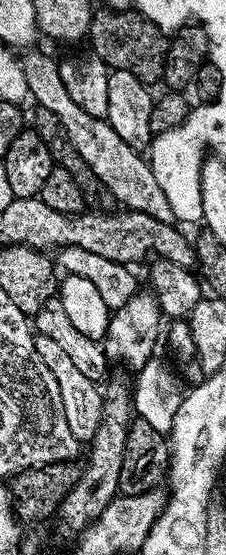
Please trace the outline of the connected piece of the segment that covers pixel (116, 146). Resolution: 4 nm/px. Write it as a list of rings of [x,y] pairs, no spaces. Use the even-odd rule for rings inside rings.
[[[26,52],[23,57],[23,68],[29,88],[28,96],[34,97],[34,102],[38,106],[51,111],[59,119],[66,129],[66,135],[75,145],[76,151],[79,151],[79,155],[83,157],[88,167],[91,167],[91,171],[98,176],[98,179],[106,184],[107,190],[114,195],[118,206],[135,213],[146,213],[160,221],[172,222],[174,215],[171,211],[171,203],[167,203],[167,195],[163,195],[163,189],[159,187],[159,179],[155,179],[153,165],[145,162],[138,150],[123,143],[123,139],[115,135],[106,118],[93,118],[83,107],[76,105],[63,85],[56,60],[52,61],[45,53],[33,52]]]

